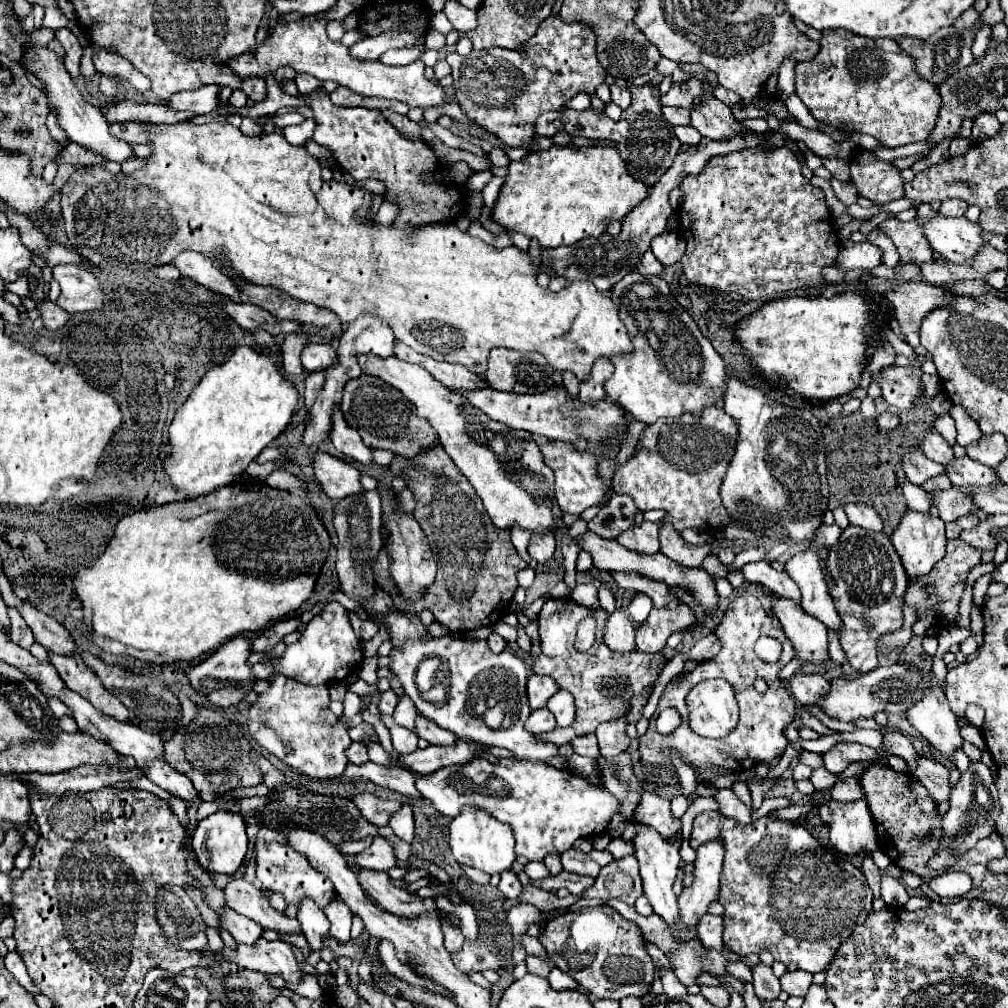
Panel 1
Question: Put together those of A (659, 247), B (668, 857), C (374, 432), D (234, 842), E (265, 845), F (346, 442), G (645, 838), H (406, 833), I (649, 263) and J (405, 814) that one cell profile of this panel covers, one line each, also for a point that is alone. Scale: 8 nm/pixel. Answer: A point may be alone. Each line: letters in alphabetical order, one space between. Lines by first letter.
A
B G
C
D
E
F
H J
I

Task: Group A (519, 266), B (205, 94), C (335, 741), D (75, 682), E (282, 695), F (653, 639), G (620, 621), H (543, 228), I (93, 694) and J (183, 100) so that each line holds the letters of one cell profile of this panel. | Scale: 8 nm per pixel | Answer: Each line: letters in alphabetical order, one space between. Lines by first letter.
A
B J
C E
D I
F
G
H

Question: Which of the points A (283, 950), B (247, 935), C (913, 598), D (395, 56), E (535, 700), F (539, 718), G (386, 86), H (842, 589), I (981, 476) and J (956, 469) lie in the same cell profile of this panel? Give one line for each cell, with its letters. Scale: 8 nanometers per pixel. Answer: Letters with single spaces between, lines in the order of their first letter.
A
B
C
D
E
F
G
H
I J

